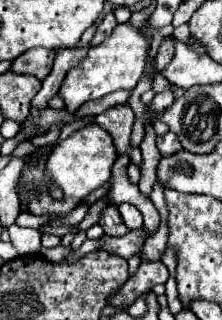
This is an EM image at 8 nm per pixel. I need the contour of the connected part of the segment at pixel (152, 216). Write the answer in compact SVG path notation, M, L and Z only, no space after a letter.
M121 154L115 164L113 164L113 172L111 172L111 180L109 180L109 192L105 194L109 204L133 204L145 220L145 230L155 230L159 226L159 212L153 206L151 198L143 196L137 188L137 184L129 182L127 178L127 166L129 166L129 156Z

